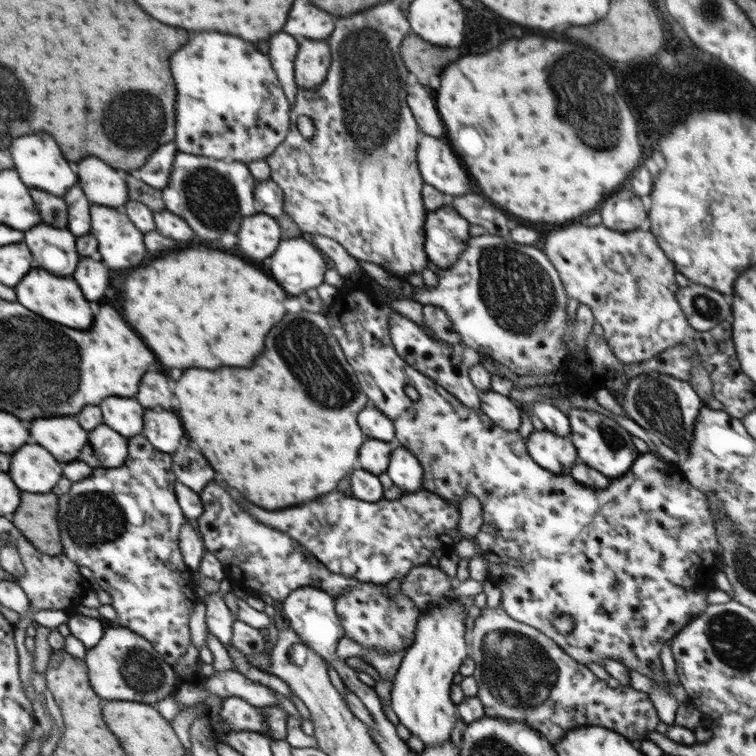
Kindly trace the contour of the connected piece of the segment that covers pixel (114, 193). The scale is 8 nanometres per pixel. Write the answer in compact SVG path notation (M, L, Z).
M84 158L78 164L78 174L82 174L82 182L78 182L84 190L84 194L88 196L90 202L100 204L100 206L122 206L129 200L129 188L116 174L114 168L110 168L108 164L104 164L98 158Z

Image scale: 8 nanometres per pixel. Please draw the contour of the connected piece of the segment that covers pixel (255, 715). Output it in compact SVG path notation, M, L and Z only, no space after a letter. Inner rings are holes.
M238 696L225 698L222 706L221 716L227 727L226 732L248 730L269 736L267 734L268 726L264 724L264 716L260 708L248 704Z

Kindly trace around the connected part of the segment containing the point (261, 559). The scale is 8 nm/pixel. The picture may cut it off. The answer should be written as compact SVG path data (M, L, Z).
M210 482L199 496L204 513L193 522L196 532L204 540L206 549L224 564L224 572L233 590L246 590L250 596L258 598L266 594L282 603L293 590L312 586L323 589L336 600L353 582L330 572L314 554L288 534L254 520L218 482Z

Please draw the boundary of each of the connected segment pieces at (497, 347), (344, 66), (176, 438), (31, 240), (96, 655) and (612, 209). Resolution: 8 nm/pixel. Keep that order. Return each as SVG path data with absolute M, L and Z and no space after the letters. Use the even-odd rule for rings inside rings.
M484 233L468 239L466 249L455 264L449 268L438 268L438 286L414 287L414 299L422 305L434 305L445 310L454 332L458 333L460 346L469 346L480 355L488 354L494 360L508 366L519 376L527 374L549 374L556 376L564 366L568 355L566 348L568 296L552 262L542 251L532 246L518 246L500 236Z
M382 2L382 4L378 4L378 6L374 6L374 8L366 10L366 12L358 12L358 14L352 14L348 18L340 18L336 22L334 32L326 40L330 44L332 55L326 79L322 81L322 84L318 85L318 88L306 89L297 87L296 102L290 110L290 129L288 129L288 134L278 147L274 149L274 152L265 158L271 170L270 179L276 182L283 190L284 213L288 214L296 222L302 232L330 237L339 242L354 259L376 263L377 266L380 266L390 275L398 274L402 280L406 280L410 273L421 274L428 261L424 251L424 225L427 211L422 200L422 189L425 182L419 171L418 158L416 156L416 146L418 146L416 138L420 138L420 134L418 134L420 130L415 118L412 118L412 114L410 114L410 108L404 102L409 70L400 56L400 45L404 37L409 33L411 33L410 23L407 16L404 15L404 11L400 10L400 6L396 2ZM298 116L308 116L312 120L314 135L310 139L304 138L298 131L298 127L296 127Z
M145 409L141 434L145 435L158 450L172 455L180 446L184 430L174 414L166 410L158 412L154 409Z
M34 226L34 230L26 230L26 246L34 250L34 258L38 258L38 266L46 270L54 270L54 274L72 274L80 262L76 252L76 236L68 230L60 230L54 226Z
M111 626L106 629L100 644L87 649L83 660L89 666L89 681L93 689L104 701L146 702L152 705L166 698L176 688L177 673L173 665L161 657L149 639L145 639L129 627Z
M627 189L614 194L598 210L602 217L602 225L610 230L631 231L647 226L646 210L640 197Z

